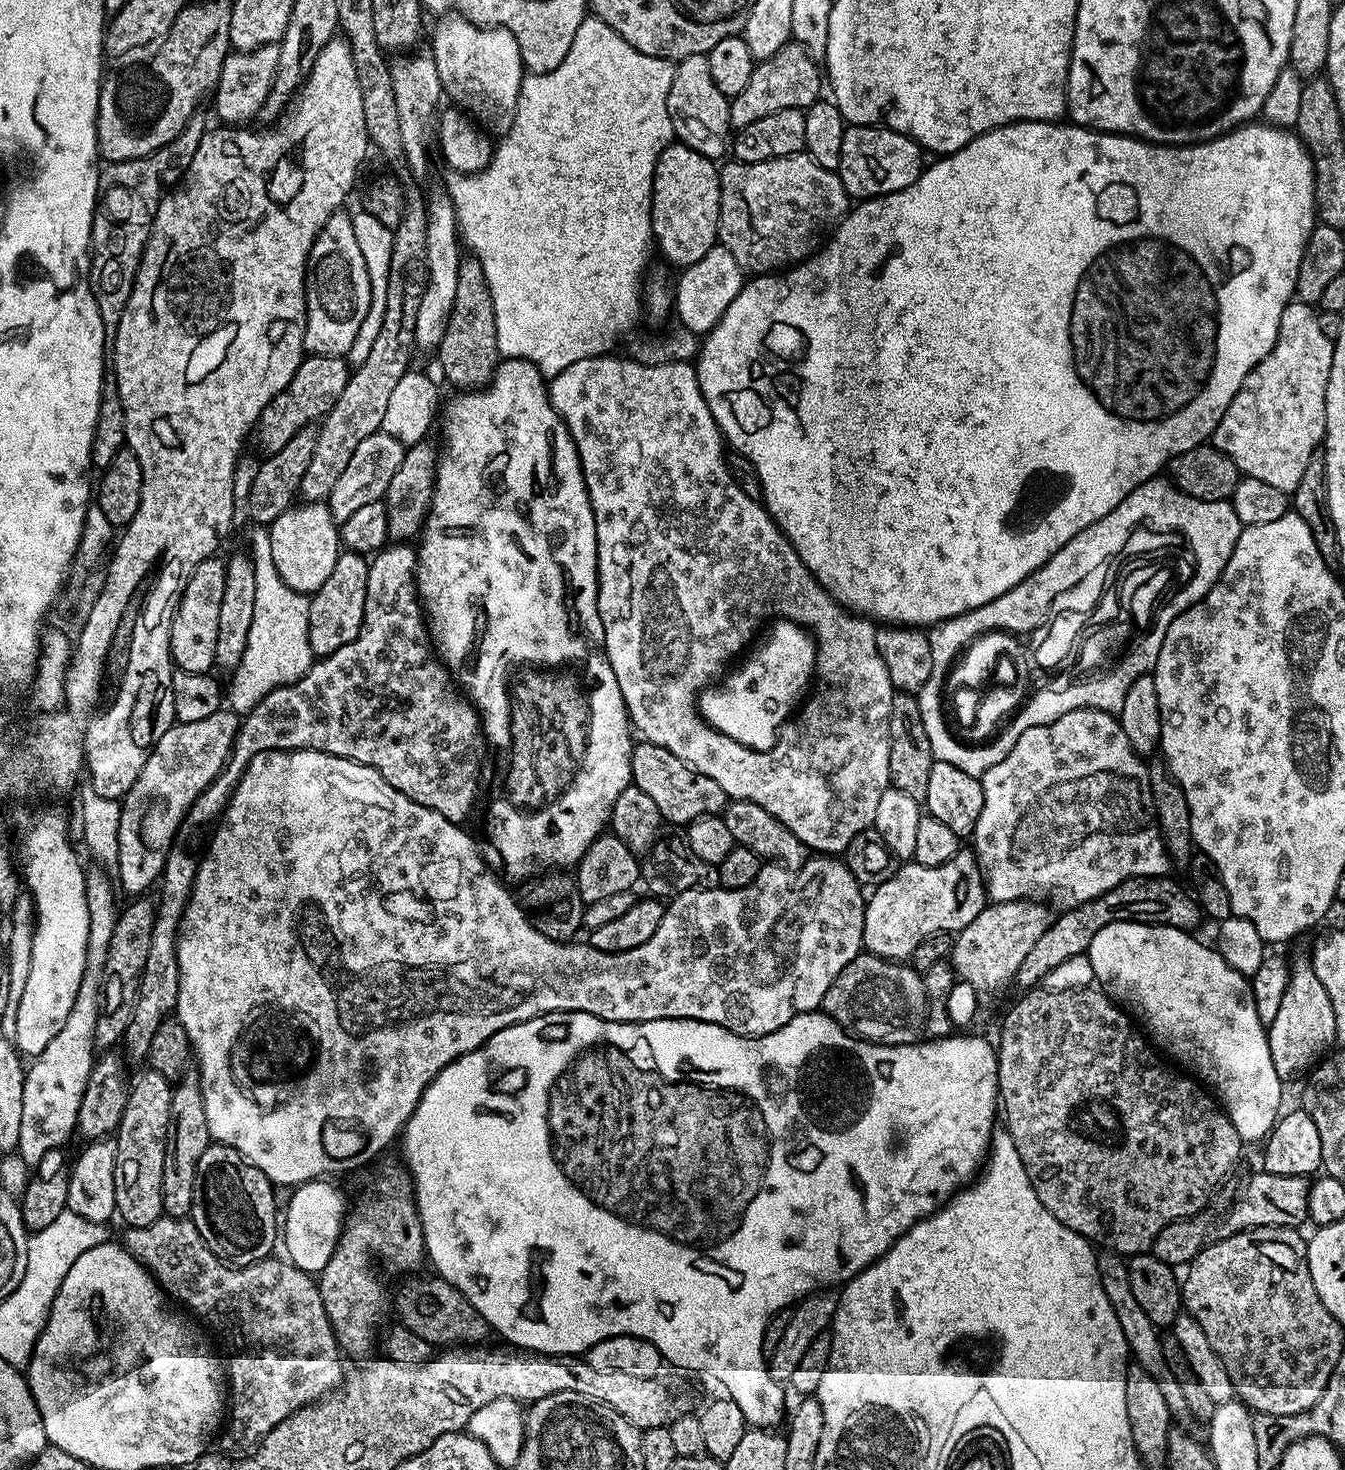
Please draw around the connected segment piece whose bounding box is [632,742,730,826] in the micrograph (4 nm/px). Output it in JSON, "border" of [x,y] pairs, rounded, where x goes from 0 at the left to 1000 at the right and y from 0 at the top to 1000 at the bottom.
{"border":[[[476,505],[470,510],[470,533],[489,548],[491,559],[500,562],[511,562],[523,555],[535,555],[543,546],[537,535],[525,527],[519,527],[507,516],[501,516],[498,510]]]}

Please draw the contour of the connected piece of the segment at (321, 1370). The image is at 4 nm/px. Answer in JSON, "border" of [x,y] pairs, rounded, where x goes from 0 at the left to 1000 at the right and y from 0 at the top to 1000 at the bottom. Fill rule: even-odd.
{"border":[[[123,826],[112,834],[95,835],[93,839],[91,846],[96,853],[116,869],[117,873],[127,884],[129,882],[135,884],[143,896],[149,895],[167,914],[170,922],[170,928],[168,925],[168,939],[171,942],[172,977],[177,982],[190,983],[213,963],[253,944],[253,915],[250,914],[250,908],[242,897],[237,873],[230,866],[211,856],[200,856],[178,861],[169,860],[161,855],[156,848],[153,848],[142,829]]]}

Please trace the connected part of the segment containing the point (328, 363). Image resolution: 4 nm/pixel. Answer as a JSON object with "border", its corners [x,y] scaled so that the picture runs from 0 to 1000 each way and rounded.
{"border":[[[227,241],[219,257],[216,257],[213,263],[200,273],[198,279],[195,279],[190,287],[189,299],[190,297],[196,309],[210,306],[210,303],[213,303],[213,301],[216,301],[219,295],[240,286],[241,282],[248,276],[248,273],[251,273],[251,268],[254,268],[259,255],[260,248],[255,242]]]}

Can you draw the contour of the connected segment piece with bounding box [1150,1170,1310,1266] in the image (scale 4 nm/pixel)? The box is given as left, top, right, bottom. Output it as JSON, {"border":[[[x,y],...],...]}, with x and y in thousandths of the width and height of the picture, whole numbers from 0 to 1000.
{"border":[[[935,796],[931,801],[926,804],[922,814],[916,819],[916,822],[907,831],[897,830],[895,826],[886,829],[873,831],[867,834],[857,845],[855,853],[864,859],[872,861],[883,861],[894,849],[903,846],[905,844],[912,844],[921,838],[929,835],[962,835],[972,830],[973,801],[957,800]]]}

